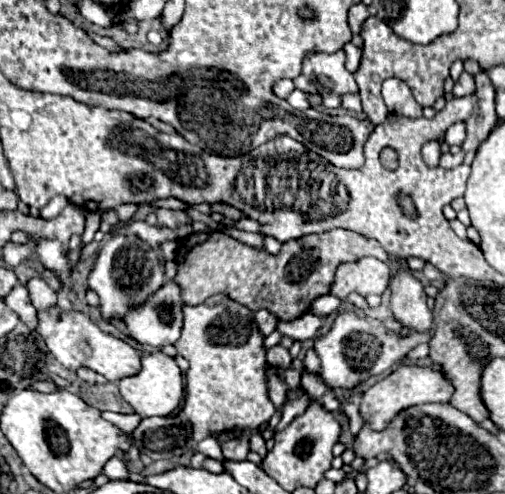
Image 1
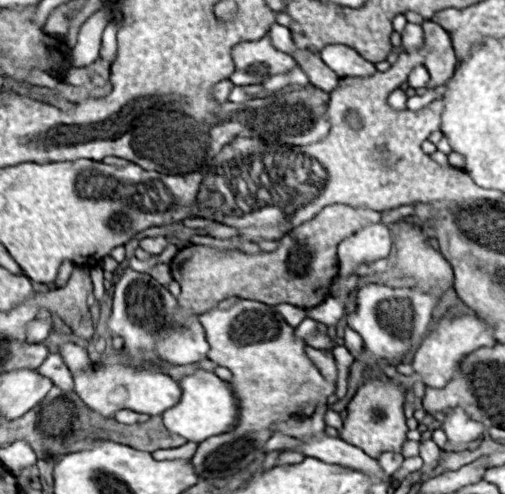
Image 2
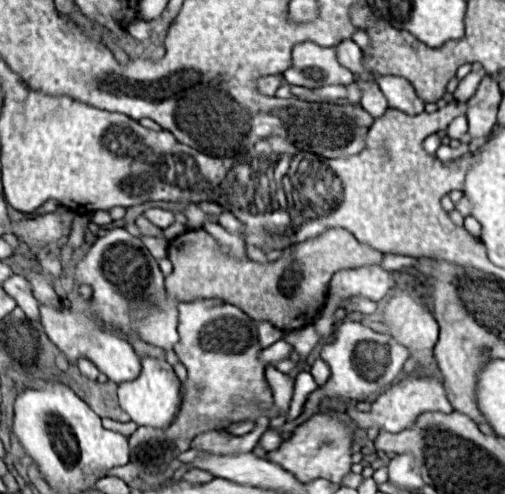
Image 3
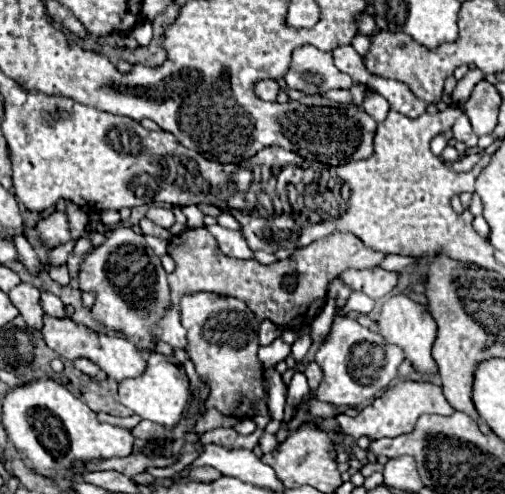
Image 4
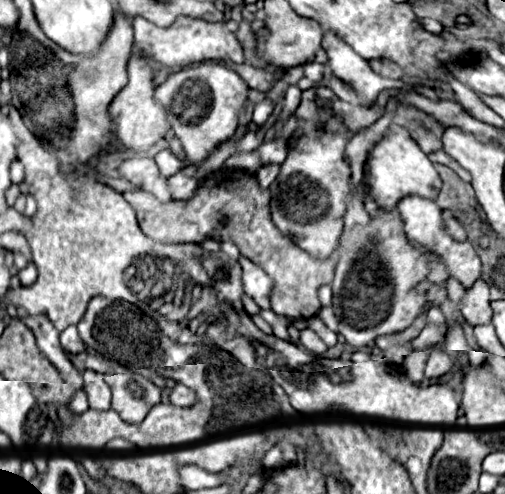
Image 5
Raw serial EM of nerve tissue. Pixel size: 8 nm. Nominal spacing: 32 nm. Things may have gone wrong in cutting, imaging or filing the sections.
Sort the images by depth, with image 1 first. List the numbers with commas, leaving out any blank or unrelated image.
1, 2, 3, 4, 5

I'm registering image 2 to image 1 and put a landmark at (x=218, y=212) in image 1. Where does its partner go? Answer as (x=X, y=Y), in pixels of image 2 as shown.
(x=193, y=226)

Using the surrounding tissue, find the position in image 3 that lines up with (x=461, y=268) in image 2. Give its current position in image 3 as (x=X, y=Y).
(x=448, y=333)

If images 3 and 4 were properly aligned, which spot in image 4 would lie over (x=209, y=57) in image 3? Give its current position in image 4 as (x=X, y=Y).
(x=212, y=58)

